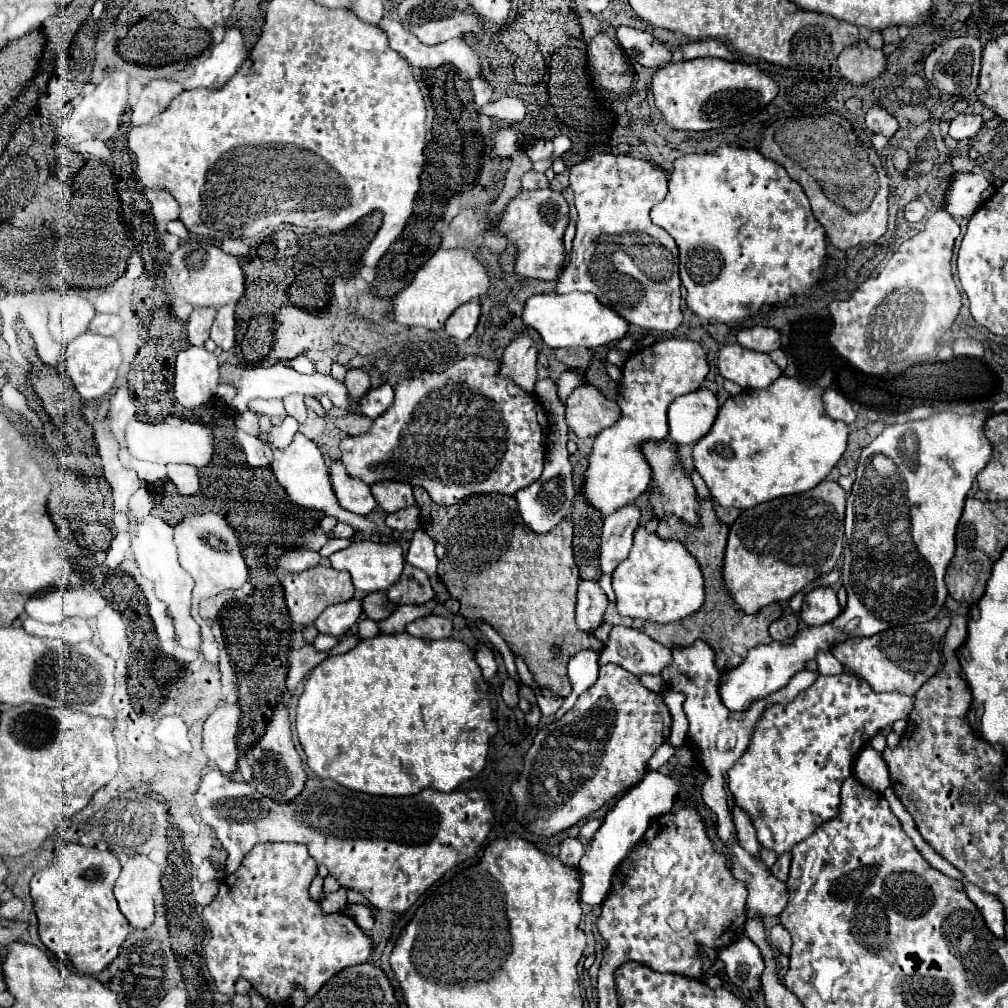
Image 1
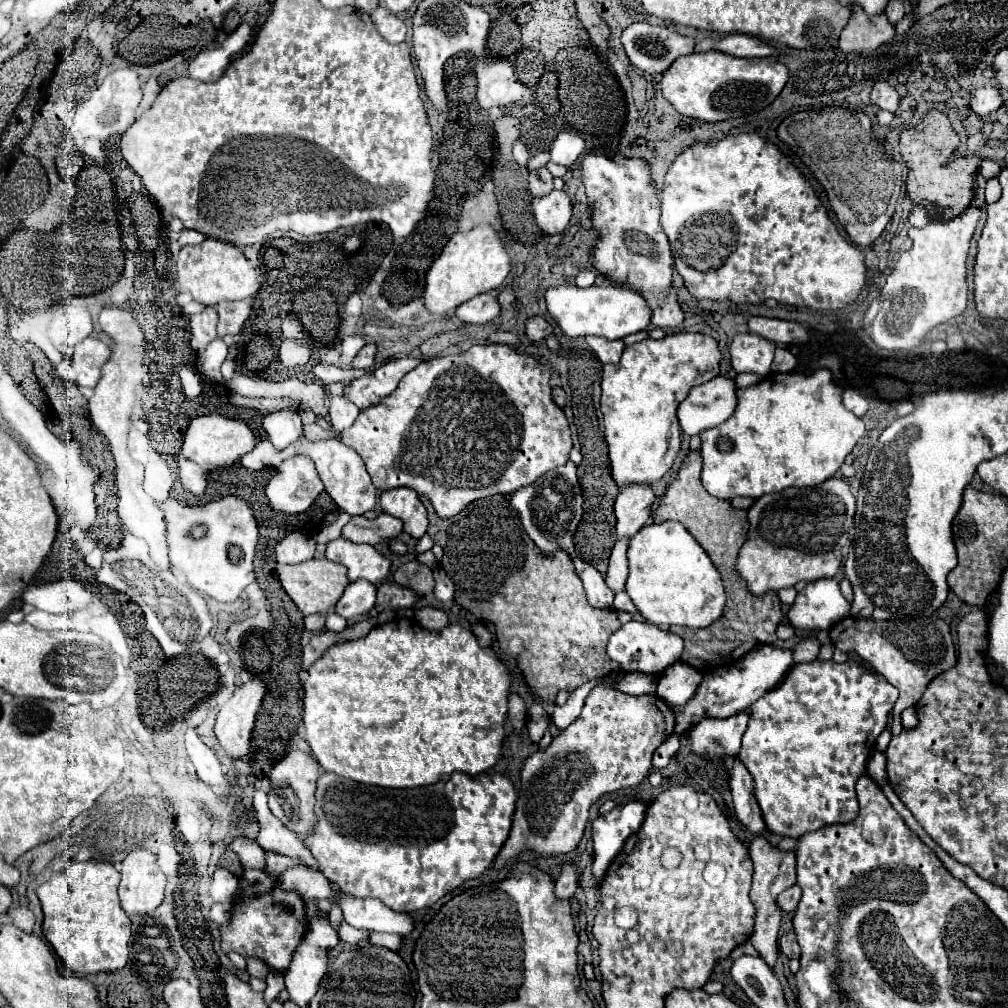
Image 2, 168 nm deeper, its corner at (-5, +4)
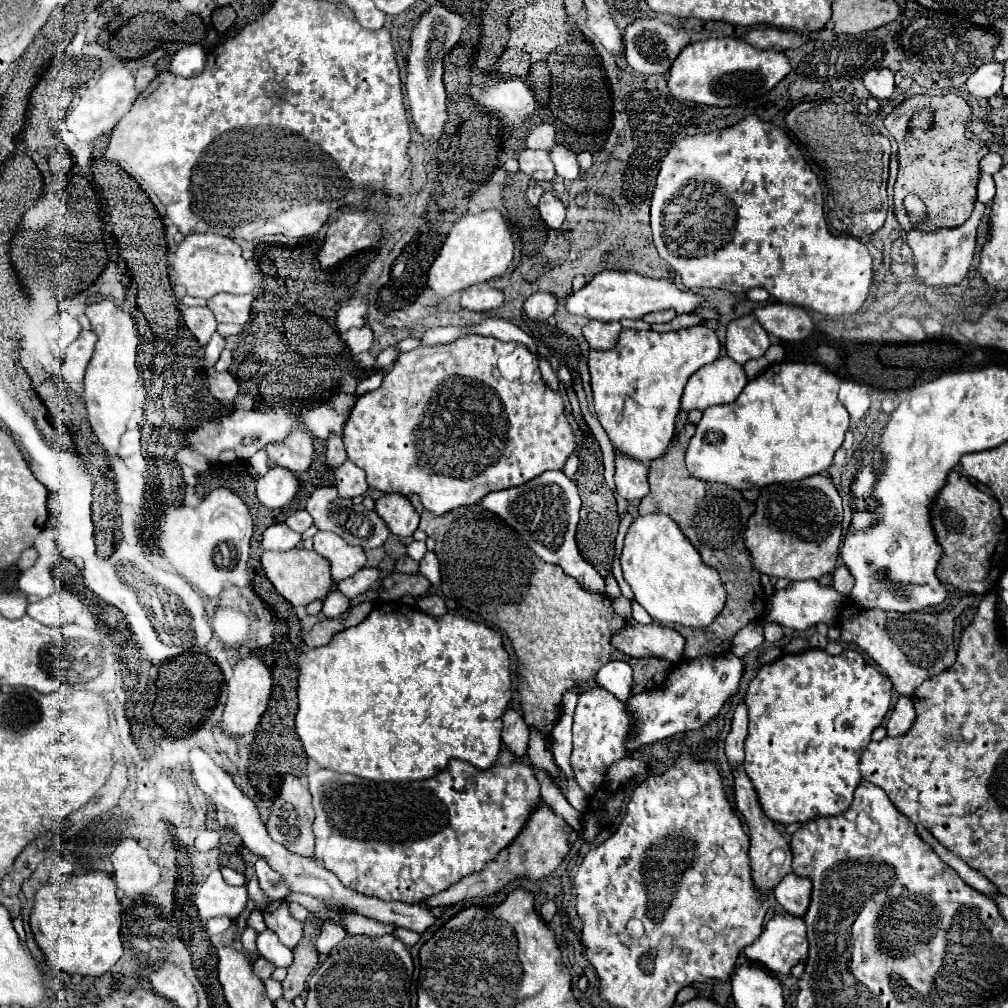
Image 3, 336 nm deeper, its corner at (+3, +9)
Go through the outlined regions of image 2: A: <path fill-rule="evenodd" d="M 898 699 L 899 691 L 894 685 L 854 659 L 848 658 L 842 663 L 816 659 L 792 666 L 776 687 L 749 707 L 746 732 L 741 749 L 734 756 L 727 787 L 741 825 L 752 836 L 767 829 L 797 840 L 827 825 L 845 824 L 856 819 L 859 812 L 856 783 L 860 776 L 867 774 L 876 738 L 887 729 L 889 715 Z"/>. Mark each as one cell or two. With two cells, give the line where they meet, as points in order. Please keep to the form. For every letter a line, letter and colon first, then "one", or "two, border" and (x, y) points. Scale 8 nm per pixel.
A: two, border (737, 755), (753, 778), (754, 796), (761, 810), (761, 816), (766, 828)

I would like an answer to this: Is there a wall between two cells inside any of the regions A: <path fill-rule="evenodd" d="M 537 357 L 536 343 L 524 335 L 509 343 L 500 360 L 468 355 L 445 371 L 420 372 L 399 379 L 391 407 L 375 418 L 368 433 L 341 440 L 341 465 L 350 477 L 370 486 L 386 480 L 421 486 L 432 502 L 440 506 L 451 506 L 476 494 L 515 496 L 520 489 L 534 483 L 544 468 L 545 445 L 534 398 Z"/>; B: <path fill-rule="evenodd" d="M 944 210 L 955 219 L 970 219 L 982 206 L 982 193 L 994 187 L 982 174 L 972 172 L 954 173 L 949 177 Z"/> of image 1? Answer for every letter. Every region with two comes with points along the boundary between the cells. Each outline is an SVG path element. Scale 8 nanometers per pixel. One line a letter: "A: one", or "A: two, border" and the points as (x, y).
A: two, border (500, 360), (497, 372), (502, 376), (510, 378), (527, 392), (533, 394)
B: one

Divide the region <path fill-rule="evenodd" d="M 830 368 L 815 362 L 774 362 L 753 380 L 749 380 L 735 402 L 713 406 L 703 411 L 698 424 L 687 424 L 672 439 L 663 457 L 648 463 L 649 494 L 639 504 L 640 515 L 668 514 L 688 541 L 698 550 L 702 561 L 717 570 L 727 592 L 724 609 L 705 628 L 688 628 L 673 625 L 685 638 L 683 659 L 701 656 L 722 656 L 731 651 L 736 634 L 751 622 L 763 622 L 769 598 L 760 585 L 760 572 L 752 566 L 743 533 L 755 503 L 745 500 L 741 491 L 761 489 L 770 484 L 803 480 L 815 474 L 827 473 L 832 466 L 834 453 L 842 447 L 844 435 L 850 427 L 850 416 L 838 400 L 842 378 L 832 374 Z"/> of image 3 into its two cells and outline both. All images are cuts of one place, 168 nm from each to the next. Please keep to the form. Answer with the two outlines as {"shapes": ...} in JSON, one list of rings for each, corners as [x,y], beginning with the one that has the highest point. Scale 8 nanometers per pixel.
{"shapes":[[[[782,361],[780,363],[770,363],[761,375],[746,383],[746,386],[744,386],[744,389],[742,389],[741,394],[738,395],[735,402],[731,402],[724,406],[713,406],[704,410],[701,417],[702,419],[695,426],[695,433],[689,443],[687,443],[685,463],[689,474],[702,482],[725,484],[731,486],[731,488],[736,488],[738,491],[743,491],[747,489],[761,489],[763,486],[770,484],[793,482],[795,480],[809,478],[809,476],[815,476],[815,474],[827,473],[830,466],[832,466],[834,453],[838,448],[842,447],[844,435],[846,435],[846,431],[850,427],[850,416],[846,408],[844,408],[844,405],[838,400],[838,390],[842,378],[840,378],[838,374],[838,378],[836,378],[831,371],[834,370],[821,365],[817,361]]],[[[687,424],[672,439],[663,457],[648,463],[649,494],[639,504],[640,515],[668,514],[688,541],[698,550],[702,561],[717,570],[727,592],[724,609],[705,628],[688,628],[673,625],[685,638],[683,659],[693,660],[701,656],[722,656],[731,651],[736,634],[751,622],[763,622],[769,598],[760,585],[760,572],[752,566],[748,549],[743,542],[743,533],[755,503],[745,500],[741,491],[719,483],[697,480],[689,474],[685,463],[687,443],[695,433],[695,425]]]]}

